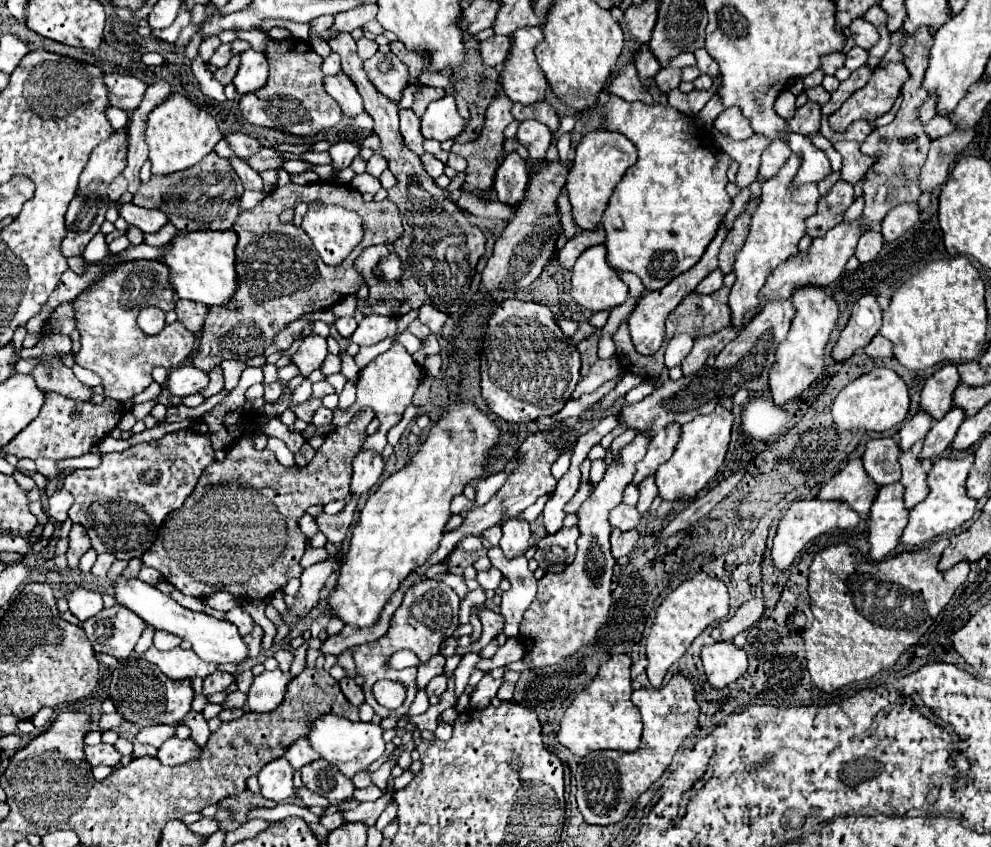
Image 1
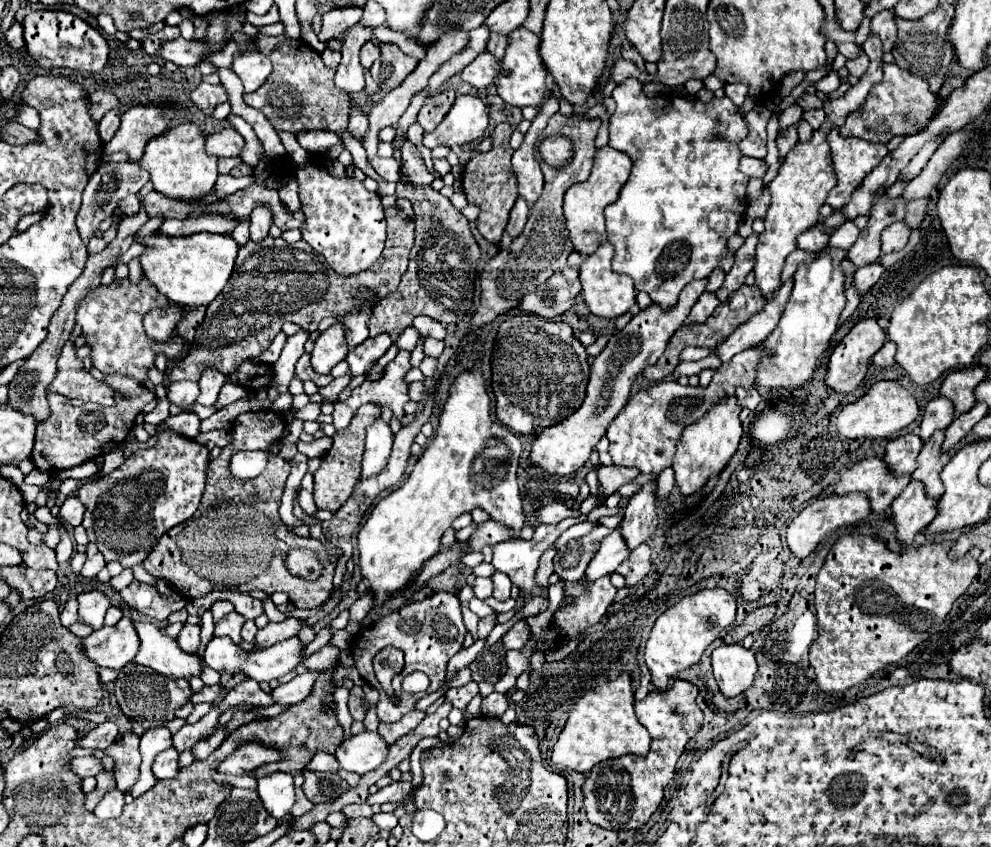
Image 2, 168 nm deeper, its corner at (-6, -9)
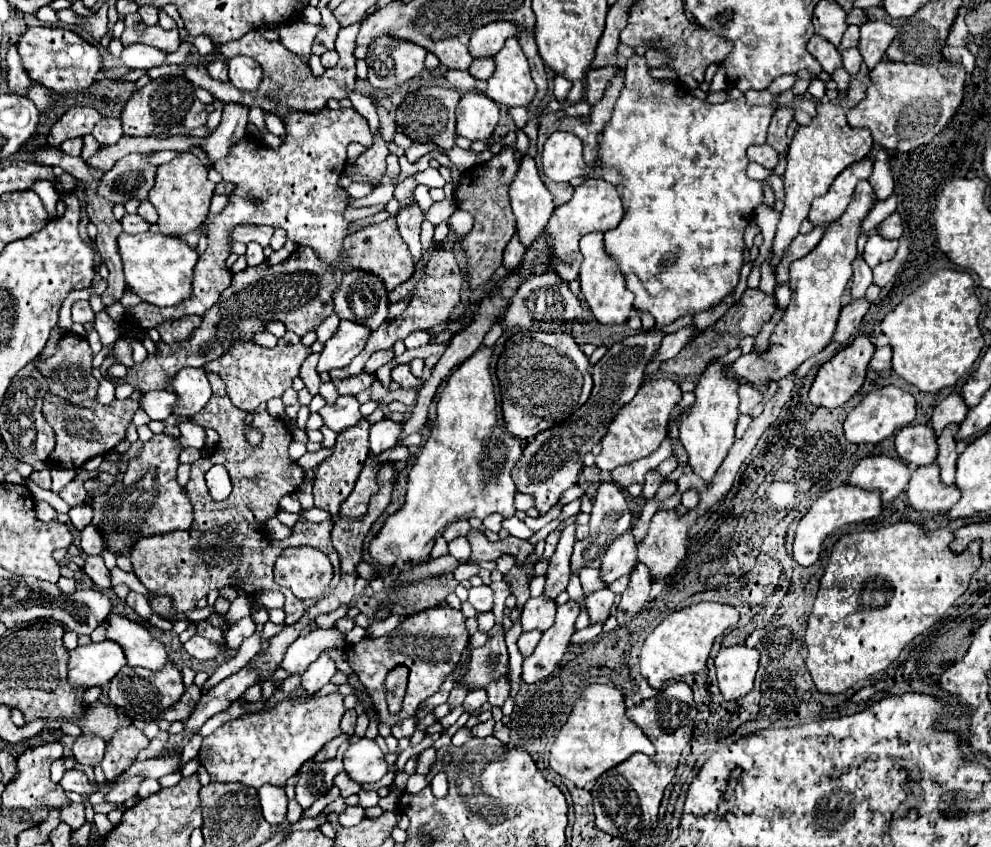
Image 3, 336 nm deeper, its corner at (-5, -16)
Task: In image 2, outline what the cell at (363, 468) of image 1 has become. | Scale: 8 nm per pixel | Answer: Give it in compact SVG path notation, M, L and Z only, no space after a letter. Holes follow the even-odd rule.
M378 419L366 435L366 451L362 457L362 479L374 477L388 465L388 457L392 451L392 431L390 425Z

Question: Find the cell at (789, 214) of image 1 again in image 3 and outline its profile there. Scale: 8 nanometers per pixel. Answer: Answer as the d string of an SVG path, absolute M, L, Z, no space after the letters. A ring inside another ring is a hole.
M863 64L861 70L851 78L849 90L847 90L845 98L841 98L839 104L819 104L815 120L807 126L797 128L793 142L791 142L787 156L785 156L785 160L787 160L787 168L785 168L785 176L783 176L785 208L781 212L781 220L779 220L775 242L773 242L773 262L771 262L773 268L783 258L791 240L799 234L799 226L807 218L813 198L827 194L833 180L845 168L863 160L871 152L871 146L873 146L871 132L867 132L863 128L851 128L847 124L847 118L845 118L847 110L851 110L855 104L859 104L863 100L867 86L869 86L869 70Z

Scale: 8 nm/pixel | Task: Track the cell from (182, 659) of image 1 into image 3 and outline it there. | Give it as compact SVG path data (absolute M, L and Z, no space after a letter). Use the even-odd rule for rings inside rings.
M111 610L111 616L107 616L105 624L107 624L105 638L121 644L127 656L127 664L157 672L169 662L165 646L157 638L153 638L149 630L143 628L141 624L131 622L123 614L117 614L115 610Z

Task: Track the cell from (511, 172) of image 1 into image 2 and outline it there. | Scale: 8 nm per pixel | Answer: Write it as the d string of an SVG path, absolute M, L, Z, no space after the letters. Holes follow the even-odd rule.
M518 197L516 199L516 205L512 207L510 219L508 219L508 227L506 227L506 231L510 233L510 237L520 235L520 231L524 229L526 219L528 219L528 203L522 197Z

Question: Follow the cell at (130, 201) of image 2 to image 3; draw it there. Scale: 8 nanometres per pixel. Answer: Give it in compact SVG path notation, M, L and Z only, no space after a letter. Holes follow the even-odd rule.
M125 214L121 220L123 231L128 234L137 234L146 232L150 229L150 224L147 223L139 214Z

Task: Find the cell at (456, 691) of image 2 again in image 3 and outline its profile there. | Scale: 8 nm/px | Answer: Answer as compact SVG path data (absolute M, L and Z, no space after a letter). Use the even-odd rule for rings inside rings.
M475 690L475 692L467 694L467 698L465 698L463 706L465 706L465 710L467 710L467 712L473 712L473 710L481 708L485 702L487 702L487 694L485 694L485 690Z

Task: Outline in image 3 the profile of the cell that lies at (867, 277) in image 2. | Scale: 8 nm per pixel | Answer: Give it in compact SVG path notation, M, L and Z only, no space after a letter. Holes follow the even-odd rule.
M865 298L857 300L855 304L847 304L843 306L839 320L837 320L837 328L835 328L835 336L831 338L831 342L839 342L841 346L847 344L847 340L851 338L851 334L855 332L855 328L861 324L861 318L865 316L865 312L869 310L869 302Z

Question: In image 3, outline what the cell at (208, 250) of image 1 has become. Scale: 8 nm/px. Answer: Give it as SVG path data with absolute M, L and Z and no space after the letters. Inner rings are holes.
M153 230L143 234L121 232L117 238L117 248L123 260L127 288L143 298L143 302L153 306L175 306L191 296L193 264L197 262L197 252L191 250L183 240L159 236L159 232Z

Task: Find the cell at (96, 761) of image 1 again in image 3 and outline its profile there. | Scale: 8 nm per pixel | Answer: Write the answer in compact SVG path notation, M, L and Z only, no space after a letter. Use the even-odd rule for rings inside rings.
M67 770L63 780L61 780L61 786L63 786L63 790L71 790L71 792L77 792L81 796L97 792L101 788L97 782L89 782L87 776L79 770Z

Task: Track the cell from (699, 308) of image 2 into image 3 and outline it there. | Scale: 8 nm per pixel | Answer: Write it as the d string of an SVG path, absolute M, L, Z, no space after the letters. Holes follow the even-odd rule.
M689 326L677 330L675 334L663 336L663 342L661 342L657 354L653 356L653 360L657 360L657 362L665 362L665 360L677 356L679 350L691 340L691 336L693 336L693 328L689 328Z

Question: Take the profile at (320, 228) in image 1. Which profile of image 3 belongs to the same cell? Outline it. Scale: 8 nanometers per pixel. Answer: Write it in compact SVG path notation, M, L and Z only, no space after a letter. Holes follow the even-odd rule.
M325 106L319 112L289 112L281 120L285 126L285 138L277 148L277 156L275 148L269 148L245 134L229 148L229 156L213 164L223 180L233 182L235 190L229 194L225 210L211 218L205 230L209 244L195 266L191 300L183 300L183 304L175 308L137 304L127 308L127 320L135 320L135 324L141 328L151 330L163 320L181 318L187 314L203 316L231 284L231 272L227 270L225 260L231 254L231 232L239 224L267 224L273 228L283 228L287 232L287 240L295 242L297 246L311 246L329 264L337 260L343 238L349 236L349 222L343 218L343 210L347 208L347 192L337 186L337 180L347 166L345 152L351 142L359 142L369 148L373 136L367 122L353 108L331 110Z

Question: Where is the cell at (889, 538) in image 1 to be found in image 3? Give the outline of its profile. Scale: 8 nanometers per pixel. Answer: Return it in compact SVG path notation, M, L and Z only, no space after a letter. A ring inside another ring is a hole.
M927 464L917 468L909 480L907 502L913 508L927 512L947 512L959 500L959 488L947 486L939 480L939 466Z

